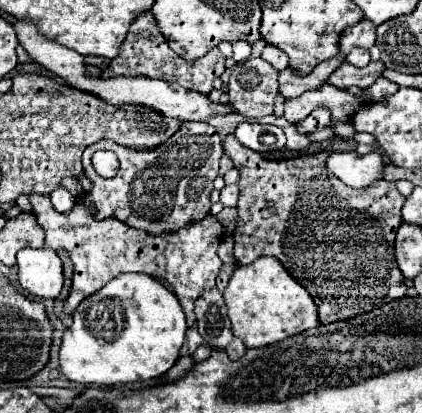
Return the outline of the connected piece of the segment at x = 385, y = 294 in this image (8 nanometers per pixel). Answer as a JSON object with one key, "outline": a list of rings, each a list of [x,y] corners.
{"outline":[[[234,134],[226,136],[224,152],[240,170],[240,200],[238,200],[238,226],[234,230],[234,258],[242,264],[252,264],[262,254],[270,254],[296,278],[312,296],[318,308],[320,324],[348,320],[366,314],[378,306],[398,300],[406,290],[392,290],[404,282],[404,276],[394,256],[394,236],[402,224],[400,210],[404,196],[396,190],[394,182],[380,180],[372,190],[352,190],[328,172],[328,152],[304,154],[288,160],[266,160],[258,152],[242,146]]]}

